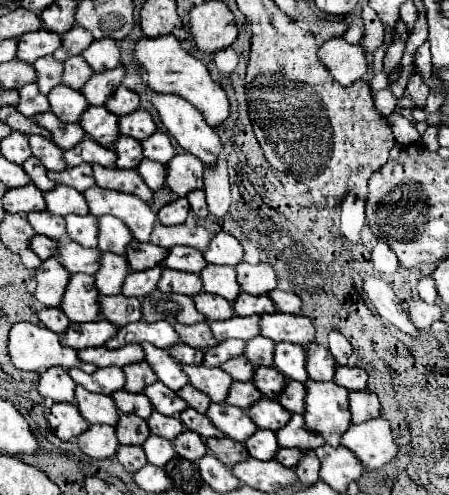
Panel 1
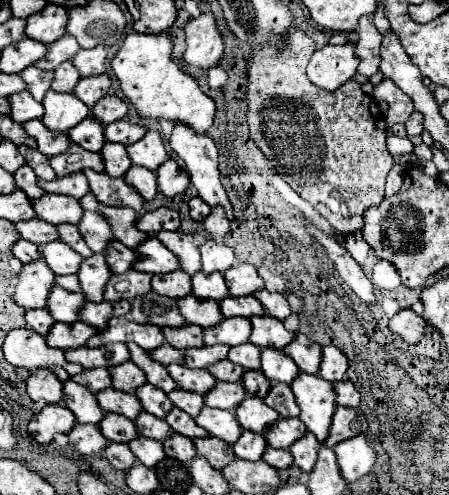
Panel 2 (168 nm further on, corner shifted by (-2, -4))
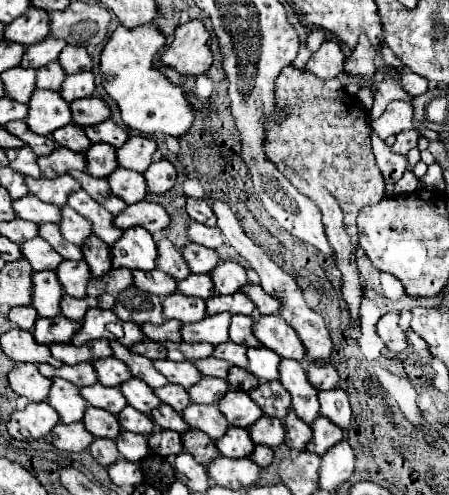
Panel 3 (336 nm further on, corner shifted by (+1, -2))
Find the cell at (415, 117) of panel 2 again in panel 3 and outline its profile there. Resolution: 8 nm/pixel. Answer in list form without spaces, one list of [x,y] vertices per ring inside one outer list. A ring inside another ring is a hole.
[[[405,130],[397,136],[397,142],[391,146],[391,152],[407,156],[407,152],[417,146],[417,140],[419,140],[419,134],[415,130]]]

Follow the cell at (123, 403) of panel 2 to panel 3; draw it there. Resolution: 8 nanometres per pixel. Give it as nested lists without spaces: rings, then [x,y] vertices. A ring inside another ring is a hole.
[[[93,384],[93,386],[81,388],[79,392],[89,406],[109,410],[111,414],[119,414],[127,406],[127,400],[119,388],[105,388],[101,384]]]

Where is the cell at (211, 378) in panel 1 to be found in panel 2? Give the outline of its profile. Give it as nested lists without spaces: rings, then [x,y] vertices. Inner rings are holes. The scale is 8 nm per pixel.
[[[172,364],[168,366],[168,372],[180,388],[202,396],[206,396],[212,390],[212,386],[216,386],[216,378],[208,370],[192,370],[182,364]]]

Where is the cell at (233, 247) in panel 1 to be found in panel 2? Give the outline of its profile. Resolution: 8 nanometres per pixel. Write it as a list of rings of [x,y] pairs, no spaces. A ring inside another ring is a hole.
[[[208,238],[200,246],[200,252],[202,252],[202,270],[208,274],[226,272],[228,268],[232,268],[236,264],[236,252],[230,246],[216,242],[212,238]]]

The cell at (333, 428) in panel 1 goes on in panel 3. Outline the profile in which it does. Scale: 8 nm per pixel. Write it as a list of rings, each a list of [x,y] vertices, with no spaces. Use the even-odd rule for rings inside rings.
[[[281,360],[279,382],[289,390],[291,406],[295,408],[295,412],[305,422],[311,424],[313,418],[317,418],[319,402],[317,402],[317,390],[313,390],[313,386],[309,386],[309,380],[305,378],[305,370],[303,370],[301,362]]]

